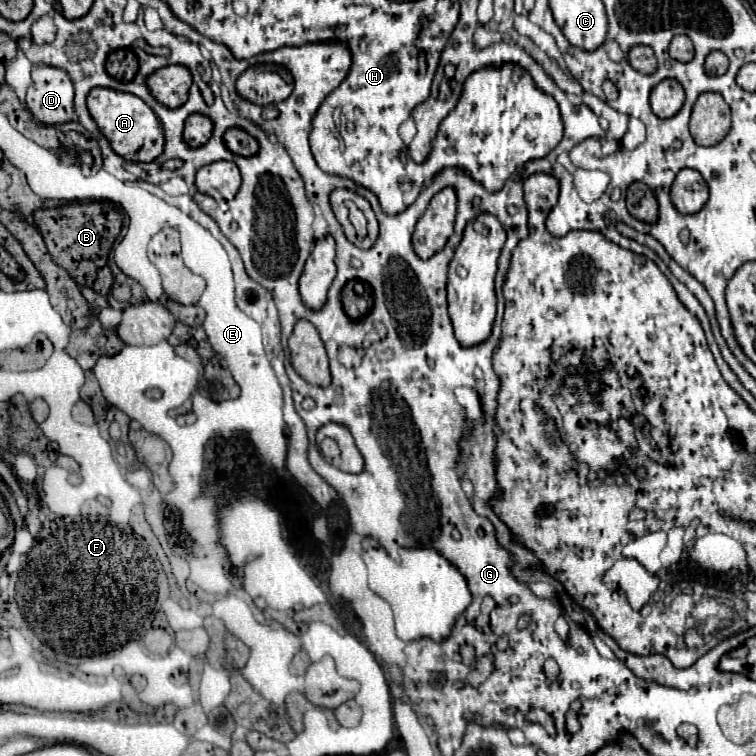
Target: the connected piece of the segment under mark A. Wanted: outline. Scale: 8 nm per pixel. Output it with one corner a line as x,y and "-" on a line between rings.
92,88
88,94
88,110
100,132
108,138
112,150
130,162
152,162
164,150
164,128
154,110
138,96
112,88

